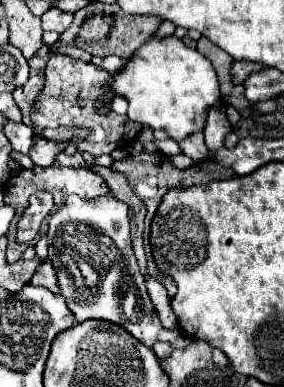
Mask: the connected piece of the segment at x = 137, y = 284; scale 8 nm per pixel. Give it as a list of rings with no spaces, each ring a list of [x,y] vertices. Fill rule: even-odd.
[[[69,196],[65,200],[65,204],[55,214],[51,214],[49,232],[47,232],[47,236],[49,236],[49,260],[57,268],[57,278],[61,284],[61,296],[65,296],[77,322],[83,322],[89,318],[111,320],[111,322],[123,326],[135,338],[139,338],[145,346],[153,346],[155,342],[165,340],[173,348],[185,348],[187,338],[183,336],[183,332],[179,328],[175,328],[175,330],[163,328],[163,324],[161,324],[161,320],[159,320],[159,316],[151,304],[151,298],[149,298],[147,288],[145,288],[145,278],[143,278],[139,264],[137,264],[137,258],[133,254],[129,232],[131,232],[129,210],[127,210],[125,202],[117,200],[115,196],[101,196],[97,200],[83,200],[77,196]],[[81,260],[85,260],[89,264],[91,274],[87,274],[85,266],[79,266]]]

